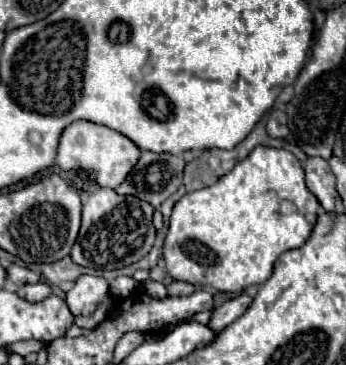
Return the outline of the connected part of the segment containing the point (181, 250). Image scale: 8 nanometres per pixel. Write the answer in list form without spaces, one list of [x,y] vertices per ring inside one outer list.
[[[256,146],[212,186],[188,192],[174,204],[164,240],[166,270],[174,280],[184,280],[194,286],[212,286],[214,290],[230,294],[262,284],[272,276],[274,262],[280,254],[300,248],[310,238],[318,206],[316,196],[304,184],[304,168],[292,152]]]

